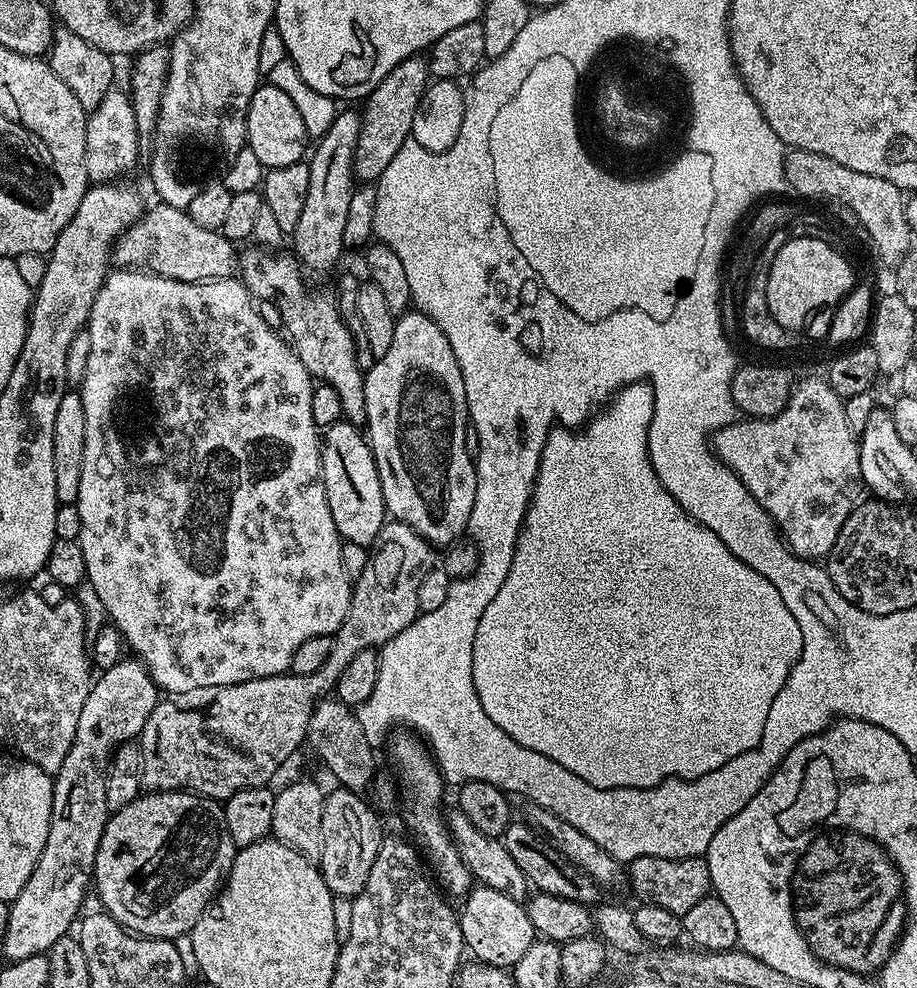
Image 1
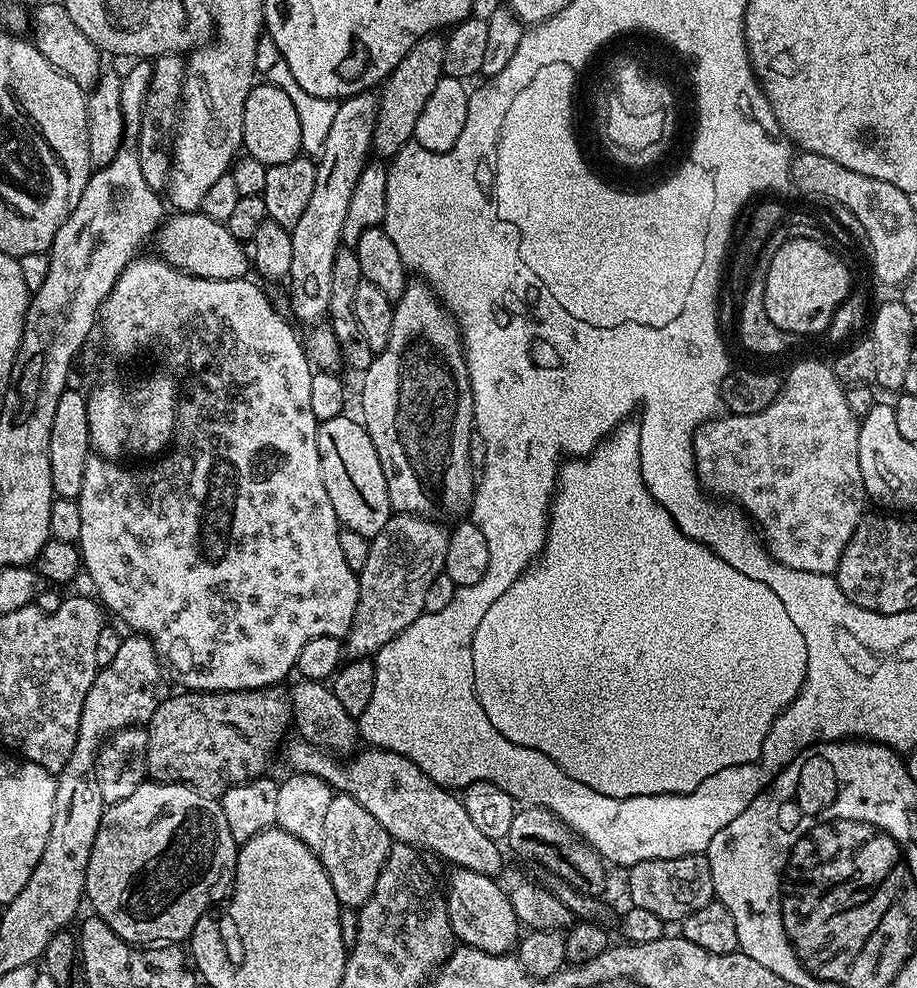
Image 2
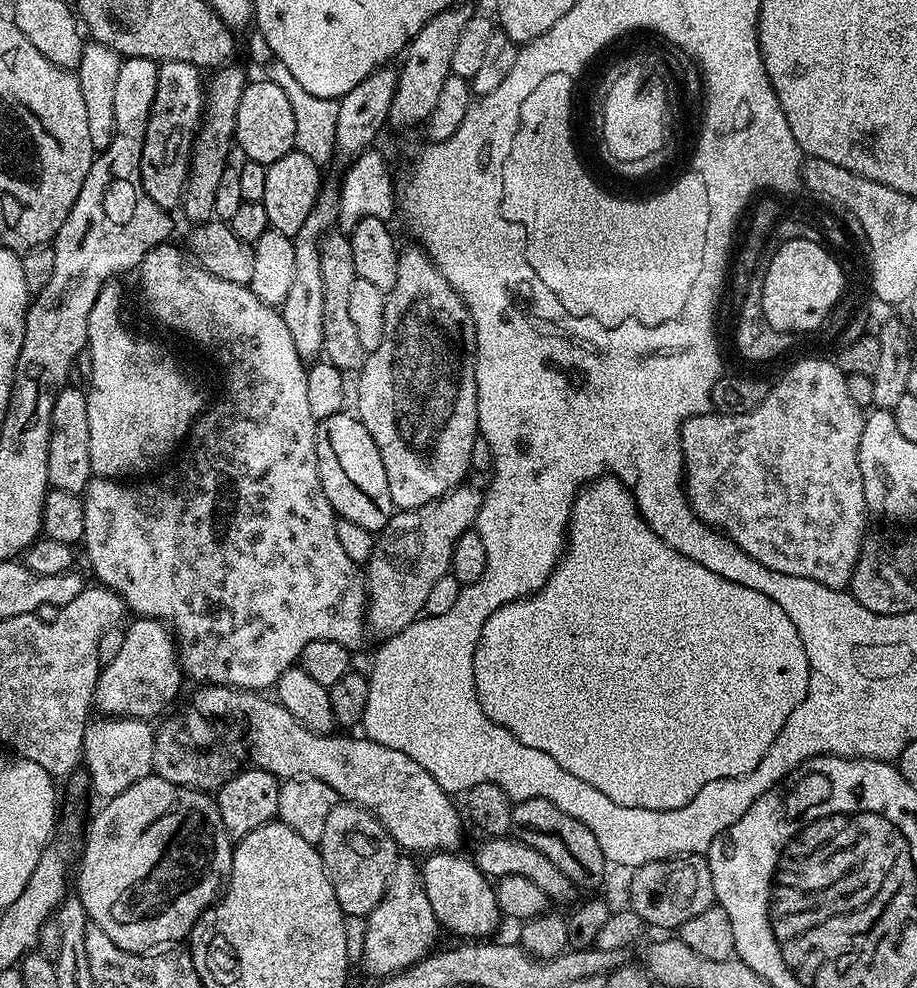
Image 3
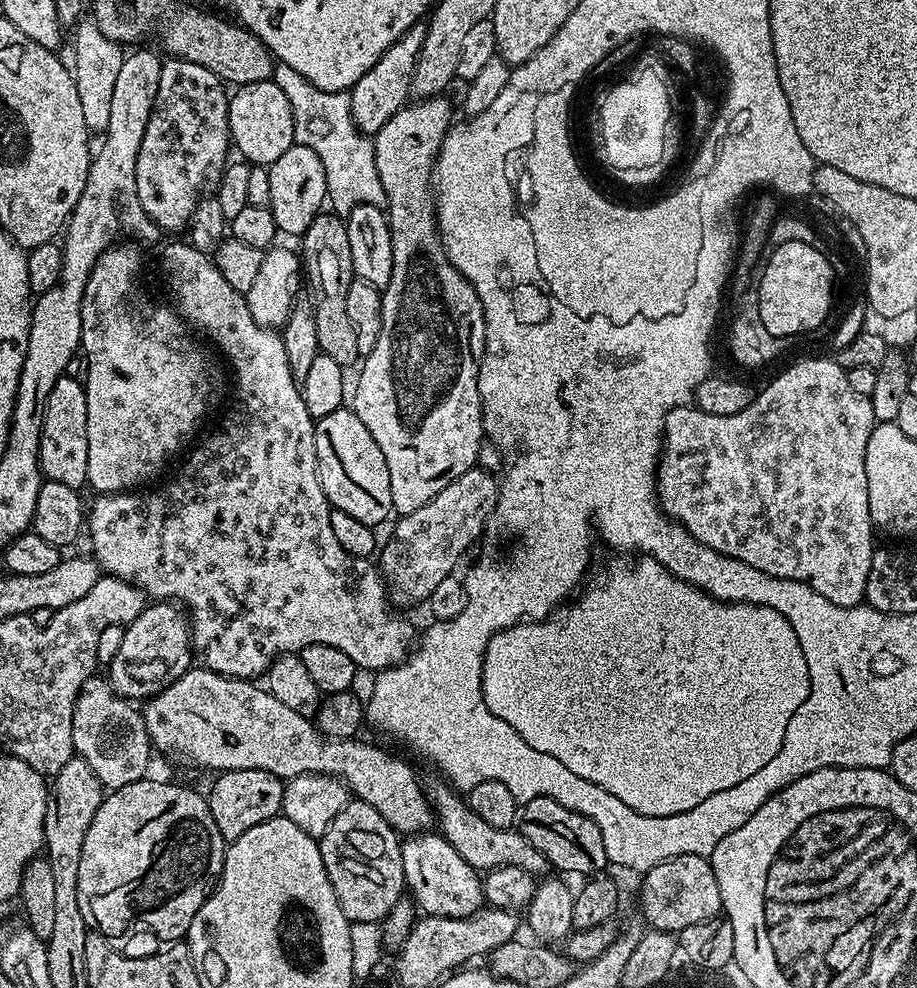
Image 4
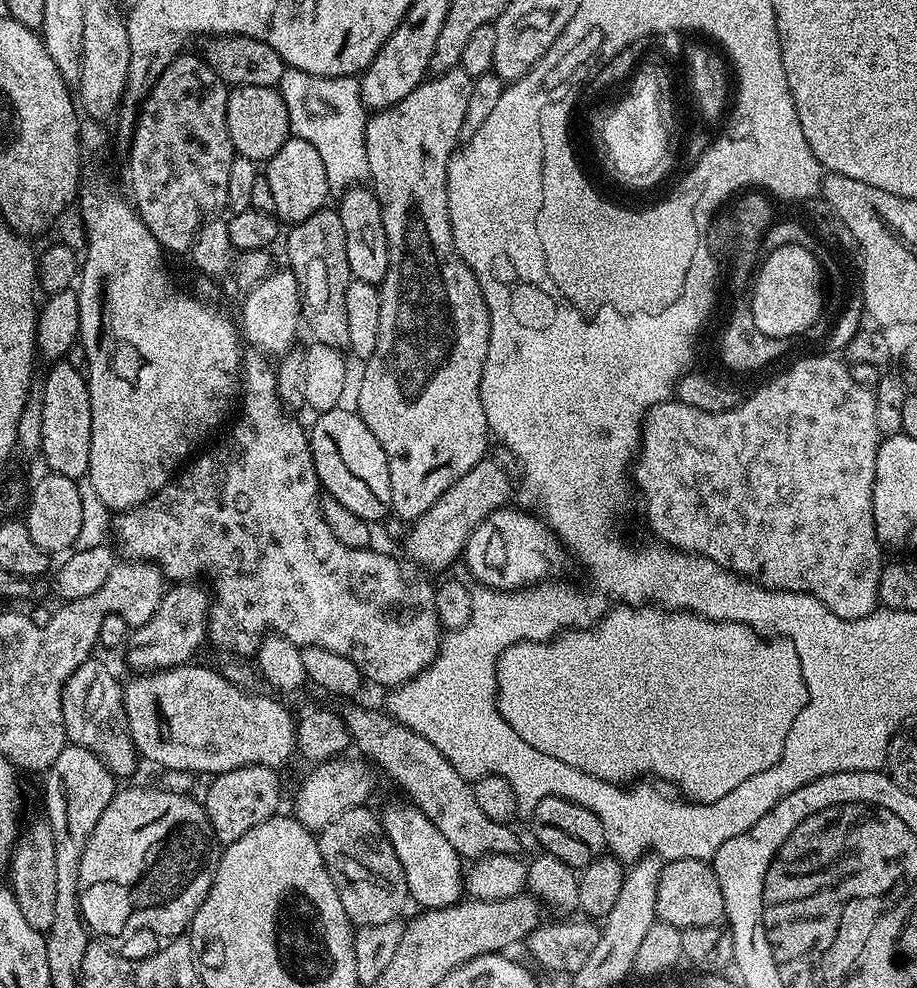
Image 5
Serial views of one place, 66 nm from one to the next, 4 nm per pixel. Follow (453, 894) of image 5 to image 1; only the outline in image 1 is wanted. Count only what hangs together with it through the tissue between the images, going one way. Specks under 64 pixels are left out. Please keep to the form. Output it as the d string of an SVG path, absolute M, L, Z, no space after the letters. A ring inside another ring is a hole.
M476 886L461 904L464 905L459 905L458 915L464 947L471 955L473 952L476 955L473 957L481 964L511 970L518 958L522 958L522 954L530 950L533 940L537 939L538 933L530 922L527 907L504 892Z

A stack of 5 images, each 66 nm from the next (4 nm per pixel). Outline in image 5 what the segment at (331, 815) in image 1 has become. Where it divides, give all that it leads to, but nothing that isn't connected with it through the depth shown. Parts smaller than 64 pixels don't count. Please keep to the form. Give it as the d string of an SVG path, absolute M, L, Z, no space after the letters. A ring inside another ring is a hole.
M365 806L346 810L318 833L322 862L336 884L338 898L342 898L342 910L346 910L353 925L362 928L397 919L404 903L410 900L402 862L398 862L398 854L390 846L381 817L370 809Z

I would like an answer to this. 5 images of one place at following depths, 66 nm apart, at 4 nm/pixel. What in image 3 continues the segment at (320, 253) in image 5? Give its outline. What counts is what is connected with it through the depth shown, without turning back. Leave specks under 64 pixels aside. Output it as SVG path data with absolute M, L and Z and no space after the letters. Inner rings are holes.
M340 230L329 232L322 245L322 298L326 301L326 311L322 314L322 356L345 374L361 370L367 356L350 317L350 293L356 277L351 239Z

